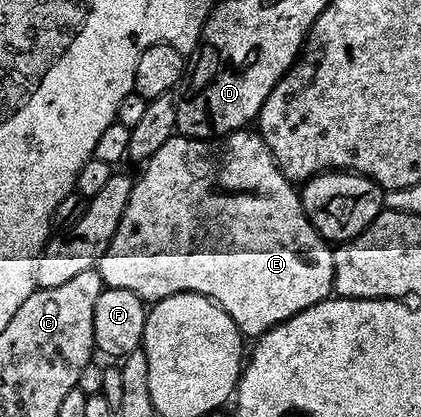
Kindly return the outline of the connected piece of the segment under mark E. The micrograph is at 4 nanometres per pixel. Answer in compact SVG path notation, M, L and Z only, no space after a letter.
M259 131L230 132L214 140L195 140L192 136L177 134L170 137L166 146L162 146L158 154L150 157L143 168L144 173L140 177L138 175L135 177L130 202L126 202L126 214L122 214L122 222L118 222L118 230L110 246L102 254L98 265L100 279L107 287L134 290L134 294L138 294L146 302L155 302L179 292L196 292L200 296L209 296L218 307L226 310L226 314L230 314L230 318L234 318L241 333L248 338L259 338L263 332L270 331L275 324L281 324L294 314L327 300L333 295L334 262L329 241L318 235L315 226L308 220L300 201L299 191L288 192L290 181L284 177L282 170L274 162Z

